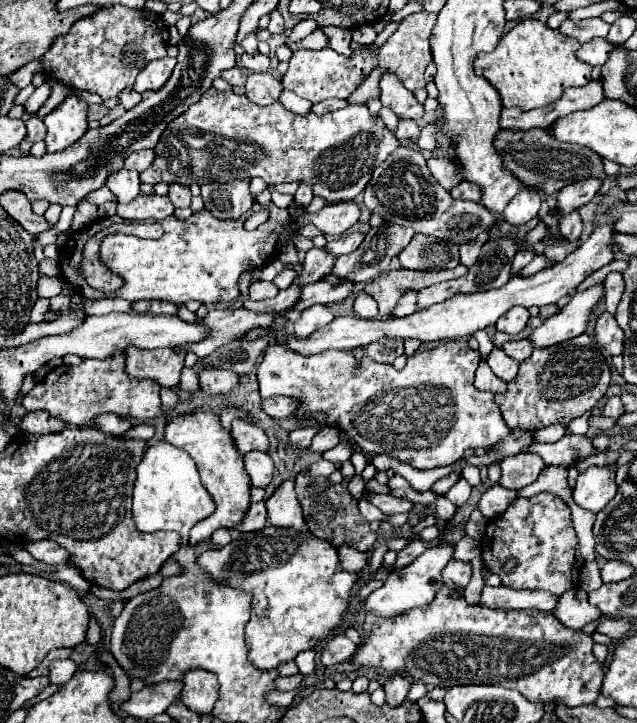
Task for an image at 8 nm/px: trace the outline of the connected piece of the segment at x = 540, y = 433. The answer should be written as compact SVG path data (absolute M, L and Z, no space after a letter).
M553 424L546 428L534 430L535 443L554 443L560 440L566 433L561 424Z

